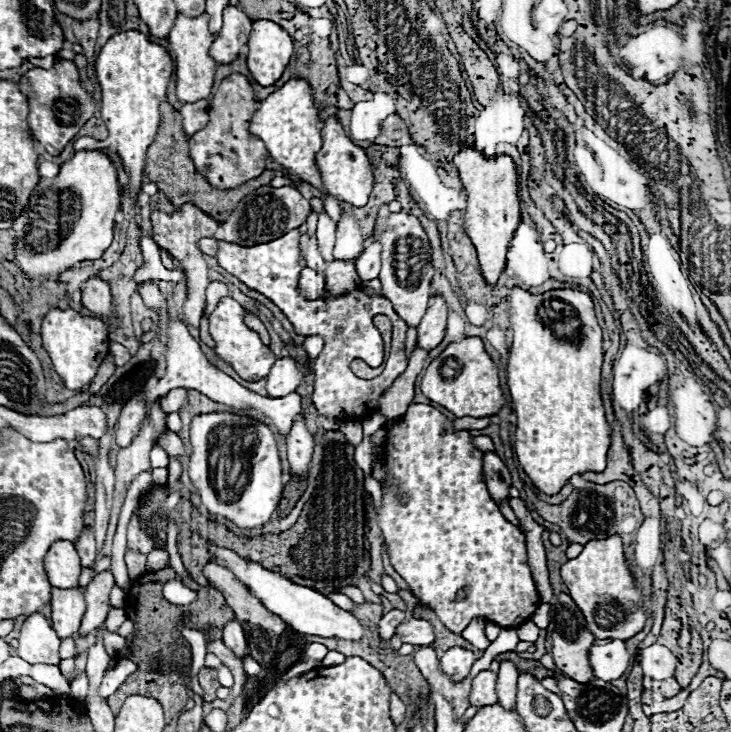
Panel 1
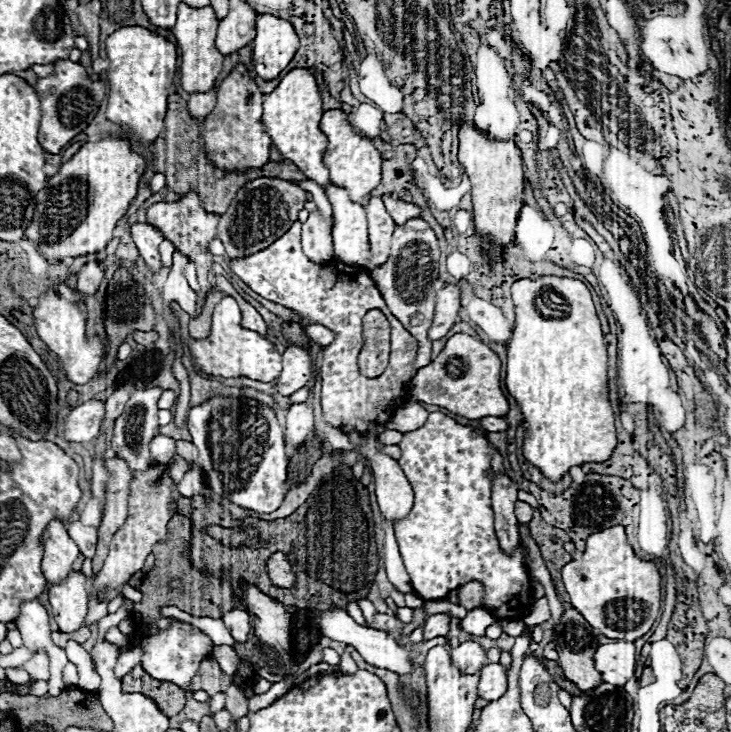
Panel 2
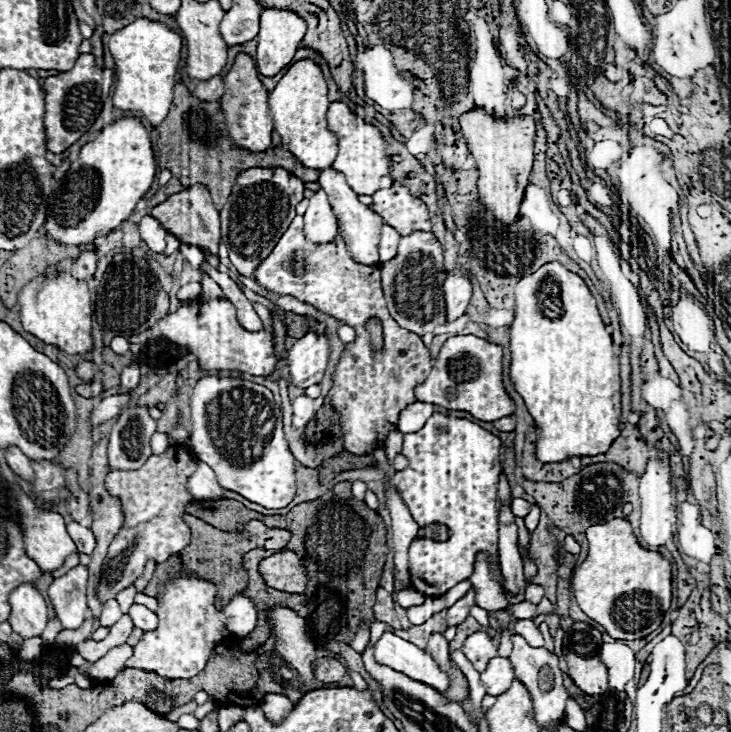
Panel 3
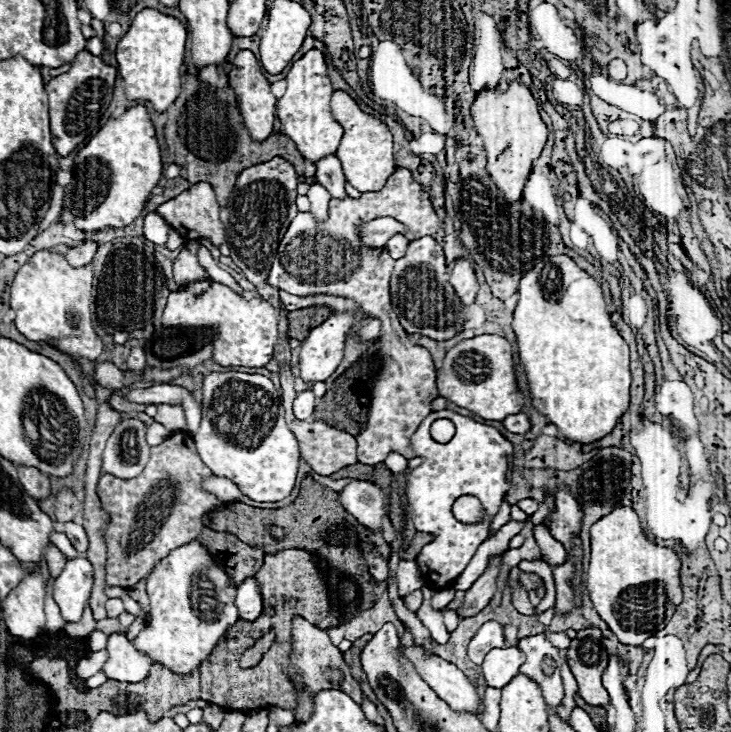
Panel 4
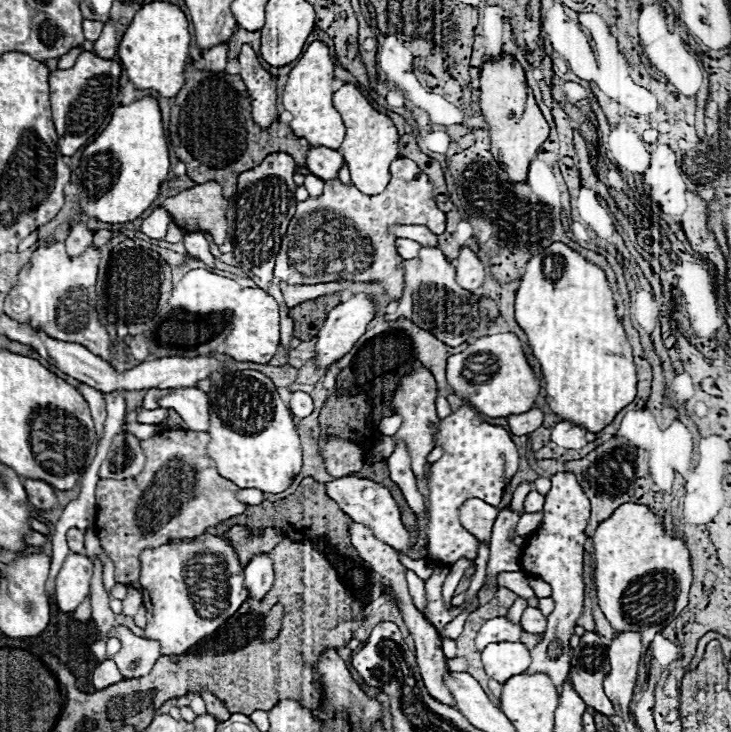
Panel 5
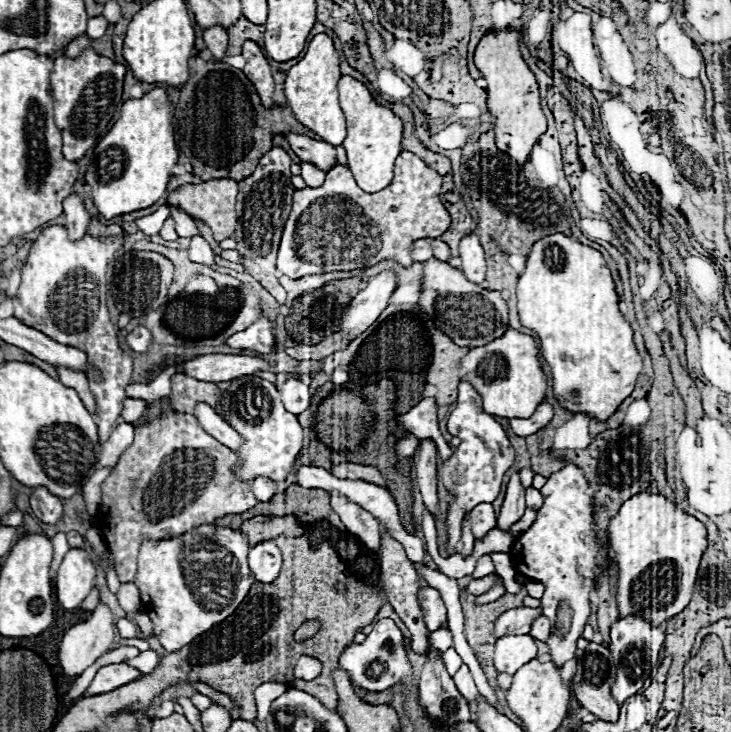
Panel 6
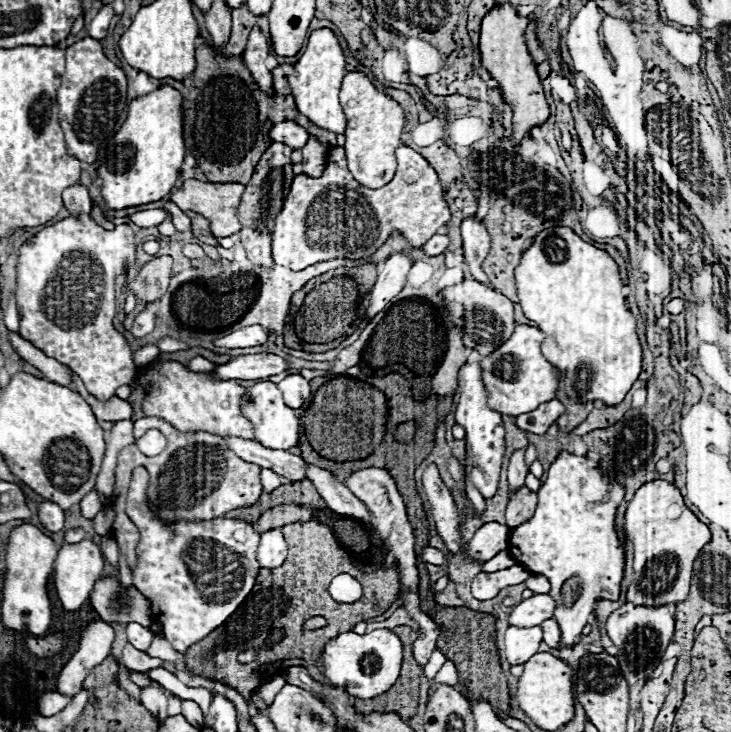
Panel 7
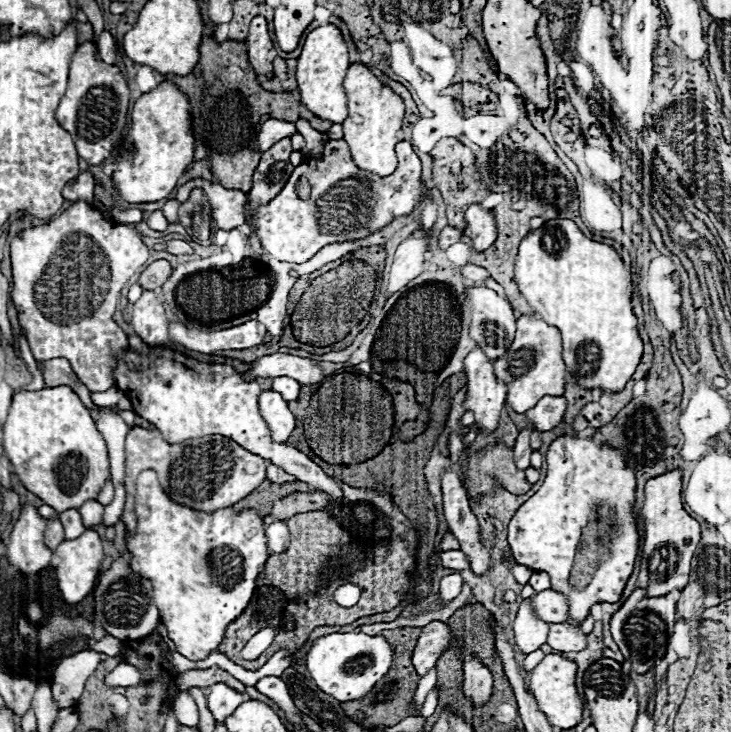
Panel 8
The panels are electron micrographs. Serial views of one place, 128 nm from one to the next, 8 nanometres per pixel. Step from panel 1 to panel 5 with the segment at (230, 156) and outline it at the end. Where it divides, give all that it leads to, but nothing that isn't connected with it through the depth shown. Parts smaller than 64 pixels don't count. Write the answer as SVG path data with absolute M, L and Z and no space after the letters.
M250 44L242 46L242 52L238 56L242 64L242 80L250 92L252 100L252 116L260 128L268 128L276 118L276 84L268 70L262 68L258 54L252 50Z

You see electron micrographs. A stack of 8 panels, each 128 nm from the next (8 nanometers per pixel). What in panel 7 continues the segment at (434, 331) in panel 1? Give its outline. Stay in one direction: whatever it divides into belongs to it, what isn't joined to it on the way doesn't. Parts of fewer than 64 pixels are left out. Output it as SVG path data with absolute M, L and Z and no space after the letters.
M476 216L472 218L466 218L462 220L462 246L464 246L464 258L466 258L466 264L472 272L472 278L482 282L482 284L488 284L488 276L482 272L482 260L486 258L488 250L490 250L490 234L484 226L482 220L478 220Z

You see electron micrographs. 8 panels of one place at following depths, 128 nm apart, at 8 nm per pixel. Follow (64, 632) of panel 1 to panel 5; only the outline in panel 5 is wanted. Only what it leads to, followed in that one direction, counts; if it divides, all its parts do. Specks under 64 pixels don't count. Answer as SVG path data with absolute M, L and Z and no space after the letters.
M68 554L56 576L56 604L62 612L74 612L90 594L92 562L84 554Z

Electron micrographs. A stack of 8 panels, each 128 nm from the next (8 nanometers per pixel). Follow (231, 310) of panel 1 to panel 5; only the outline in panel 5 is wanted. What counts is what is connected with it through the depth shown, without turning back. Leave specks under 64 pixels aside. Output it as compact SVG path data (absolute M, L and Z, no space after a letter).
M190 270L184 274L184 278L174 286L172 296L170 296L170 306L172 308L186 308L186 310L232 310L236 322L234 330L226 338L226 354L232 356L234 360L240 362L258 362L258 364L268 364L270 358L274 356L280 340L280 330L278 330L278 304L276 300L260 290L260 288L242 288L238 282L218 276L210 270Z

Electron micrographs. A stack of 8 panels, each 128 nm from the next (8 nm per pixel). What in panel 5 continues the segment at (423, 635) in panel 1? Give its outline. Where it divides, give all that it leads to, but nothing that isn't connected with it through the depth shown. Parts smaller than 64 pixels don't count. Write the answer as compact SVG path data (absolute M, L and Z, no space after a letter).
M510 506L498 512L498 518L492 530L492 540L490 540L490 560L488 560L486 584L490 584L498 572L518 572L520 570L518 568L520 548L512 542L518 520L520 520L520 514L516 514Z

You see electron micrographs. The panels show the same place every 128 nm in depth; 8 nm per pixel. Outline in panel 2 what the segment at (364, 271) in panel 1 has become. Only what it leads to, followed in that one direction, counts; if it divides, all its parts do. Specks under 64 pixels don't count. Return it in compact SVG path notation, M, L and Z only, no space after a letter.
M372 196L366 200L366 212L368 212L368 232L370 232L370 246L372 246L372 260L364 264L364 268L370 272L384 264L390 256L390 240L392 232L396 228L394 220L390 220L390 214L386 212L382 200L378 196Z

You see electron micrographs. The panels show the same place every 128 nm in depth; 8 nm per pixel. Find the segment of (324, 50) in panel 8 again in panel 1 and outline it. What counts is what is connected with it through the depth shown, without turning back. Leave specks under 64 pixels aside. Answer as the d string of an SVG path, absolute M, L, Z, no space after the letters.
M290 78L280 90L272 92L266 100L260 102L260 108L256 110L250 132L264 140L270 156L282 164L286 170L292 170L300 180L312 184L314 188L320 190L322 200L324 200L324 210L332 220L340 220L340 204L338 200L328 194L322 186L320 170L316 166L316 154L322 148L322 136L318 124L318 108L314 106L314 96L312 88L304 78Z

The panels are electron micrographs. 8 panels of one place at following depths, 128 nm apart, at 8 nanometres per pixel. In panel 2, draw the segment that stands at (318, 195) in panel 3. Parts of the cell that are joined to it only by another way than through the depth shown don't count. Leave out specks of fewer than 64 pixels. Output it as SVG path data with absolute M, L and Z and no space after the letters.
M316 208L302 224L302 248L306 256L318 264L332 260L334 242L330 234L330 222Z

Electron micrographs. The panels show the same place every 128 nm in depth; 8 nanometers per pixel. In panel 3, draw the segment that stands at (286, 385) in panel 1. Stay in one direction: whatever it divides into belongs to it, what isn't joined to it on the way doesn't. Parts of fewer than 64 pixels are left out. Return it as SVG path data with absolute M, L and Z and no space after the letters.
M308 332L286 352L284 362L290 366L292 384L298 388L320 384L328 368L328 358L330 358L328 336Z

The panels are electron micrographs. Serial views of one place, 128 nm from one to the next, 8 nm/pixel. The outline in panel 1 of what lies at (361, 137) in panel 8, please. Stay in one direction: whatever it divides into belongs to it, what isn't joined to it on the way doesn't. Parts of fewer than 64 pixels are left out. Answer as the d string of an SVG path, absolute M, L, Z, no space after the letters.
M336 116L326 118L324 128L322 128L322 150L316 156L316 164L320 168L322 174L322 182L324 188L336 196L338 200L344 200L352 206L364 206L368 202L368 196L372 192L374 186L374 176L372 176L372 164L368 160L368 154L364 148L356 146L346 134L344 128L340 124L340 120Z

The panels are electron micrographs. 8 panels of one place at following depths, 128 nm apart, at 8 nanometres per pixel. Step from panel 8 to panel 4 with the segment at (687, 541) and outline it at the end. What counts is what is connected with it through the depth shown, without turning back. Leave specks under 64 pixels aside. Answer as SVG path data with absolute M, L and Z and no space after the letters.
M620 506L590 528L592 552L586 570L590 600L602 620L622 644L642 646L666 626L682 602L680 556L666 546L650 542L638 514L630 506Z

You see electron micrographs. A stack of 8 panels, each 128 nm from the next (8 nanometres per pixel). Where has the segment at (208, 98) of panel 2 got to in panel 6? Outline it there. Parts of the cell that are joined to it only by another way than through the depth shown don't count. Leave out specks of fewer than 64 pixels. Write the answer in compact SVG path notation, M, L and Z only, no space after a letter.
M210 26L204 30L204 42L206 48L212 52L212 56L220 62L224 58L224 52L228 48L228 32L222 26Z

